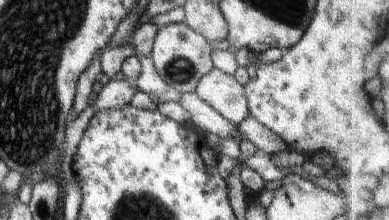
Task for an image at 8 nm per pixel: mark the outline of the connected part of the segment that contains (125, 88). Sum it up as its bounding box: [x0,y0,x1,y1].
[94,80,141,112]

